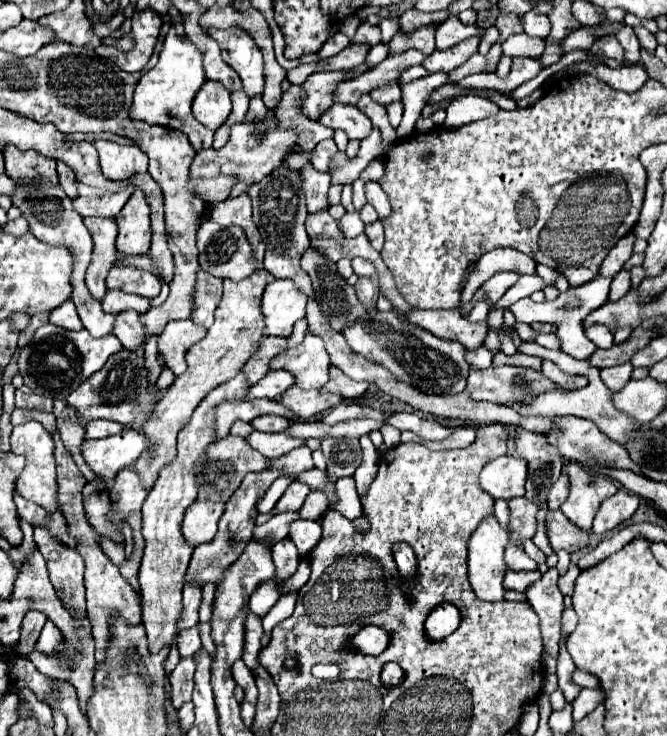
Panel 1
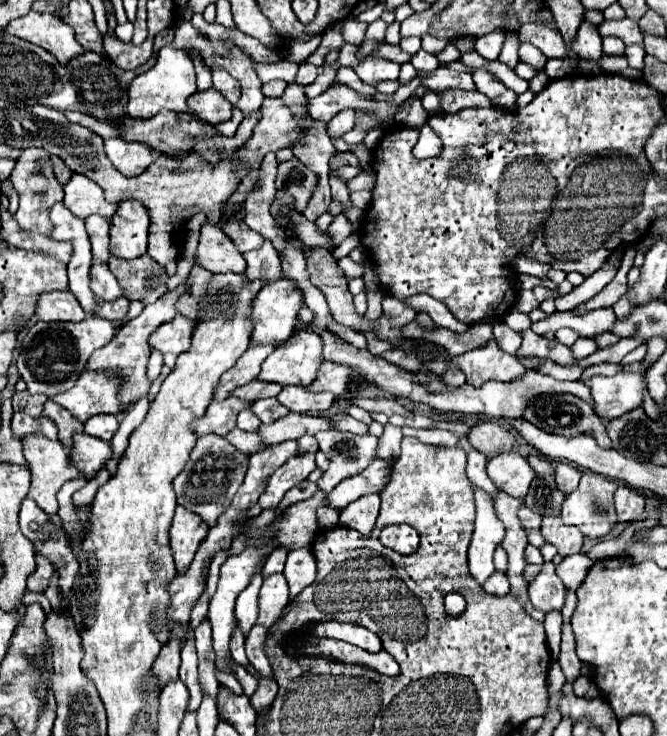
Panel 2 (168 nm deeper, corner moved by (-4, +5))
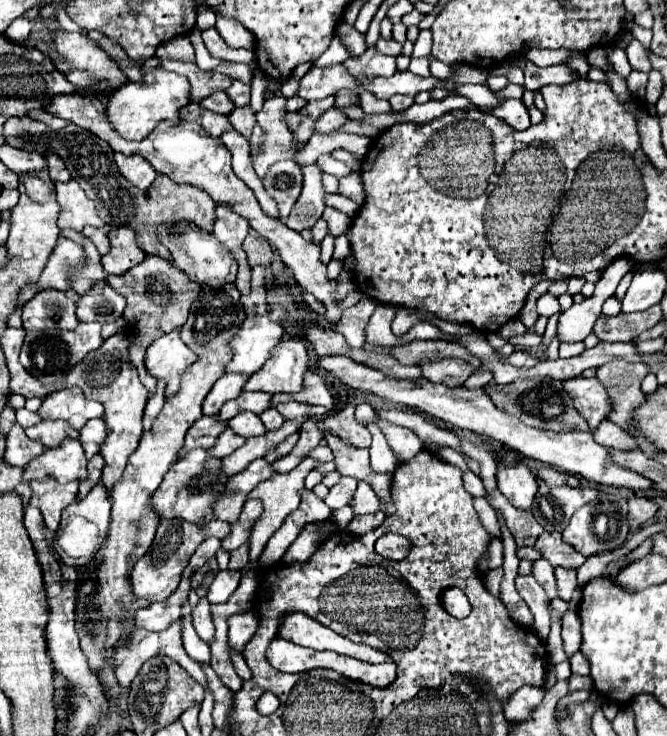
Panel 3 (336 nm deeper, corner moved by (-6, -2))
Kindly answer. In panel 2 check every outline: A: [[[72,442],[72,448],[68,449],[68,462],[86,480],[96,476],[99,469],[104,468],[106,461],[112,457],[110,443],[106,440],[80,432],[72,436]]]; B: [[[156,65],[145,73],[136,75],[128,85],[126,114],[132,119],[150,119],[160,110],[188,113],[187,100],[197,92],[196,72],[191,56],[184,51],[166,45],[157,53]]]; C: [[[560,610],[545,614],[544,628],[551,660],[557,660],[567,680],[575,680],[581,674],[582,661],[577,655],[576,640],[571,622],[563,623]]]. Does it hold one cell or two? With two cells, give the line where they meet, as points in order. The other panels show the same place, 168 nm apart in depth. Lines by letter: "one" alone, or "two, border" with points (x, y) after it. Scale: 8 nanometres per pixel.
A: one
B: one
C: two, border (563, 623), (560, 629), (557, 659)

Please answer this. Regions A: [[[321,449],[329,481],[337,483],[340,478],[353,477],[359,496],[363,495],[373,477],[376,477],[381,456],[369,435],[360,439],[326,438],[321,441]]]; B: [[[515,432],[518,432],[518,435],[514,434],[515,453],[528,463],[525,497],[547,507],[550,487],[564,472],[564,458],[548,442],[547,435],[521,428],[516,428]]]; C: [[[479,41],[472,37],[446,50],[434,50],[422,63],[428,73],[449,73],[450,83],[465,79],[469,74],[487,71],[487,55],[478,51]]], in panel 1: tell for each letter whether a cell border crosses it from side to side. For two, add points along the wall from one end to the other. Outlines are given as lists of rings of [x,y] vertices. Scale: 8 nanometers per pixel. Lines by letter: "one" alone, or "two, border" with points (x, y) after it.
A: two, border (359, 439), (361, 461), (353, 476)
B: one
C: two, border (478, 52), (463, 62), (448, 72)

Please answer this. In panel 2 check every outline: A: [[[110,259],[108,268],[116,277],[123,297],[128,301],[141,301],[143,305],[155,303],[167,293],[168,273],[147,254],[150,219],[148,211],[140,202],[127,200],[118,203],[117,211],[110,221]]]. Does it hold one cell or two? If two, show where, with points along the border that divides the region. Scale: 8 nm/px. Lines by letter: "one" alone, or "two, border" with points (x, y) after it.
A: two, border (146, 254), (133, 259), (111, 256)

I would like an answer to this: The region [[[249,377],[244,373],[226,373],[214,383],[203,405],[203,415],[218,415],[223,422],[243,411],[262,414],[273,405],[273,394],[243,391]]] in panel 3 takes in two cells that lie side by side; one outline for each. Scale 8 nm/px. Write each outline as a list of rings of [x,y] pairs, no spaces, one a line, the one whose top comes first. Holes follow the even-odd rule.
[[[226,373],[214,383],[203,405],[203,415],[218,415],[227,400],[238,398],[249,377],[244,373]]]
[[[243,391],[239,394],[238,398],[233,400],[227,400],[218,417],[223,419],[223,422],[228,423],[230,419],[234,418],[237,414],[243,411],[254,412],[256,415],[262,414],[264,410],[267,410],[273,405],[273,394],[260,391]]]

